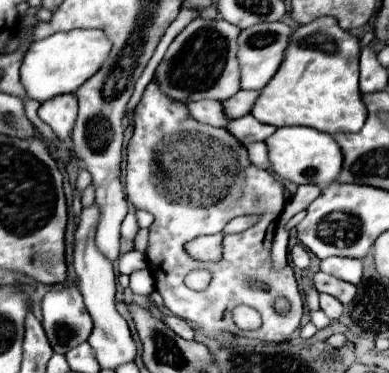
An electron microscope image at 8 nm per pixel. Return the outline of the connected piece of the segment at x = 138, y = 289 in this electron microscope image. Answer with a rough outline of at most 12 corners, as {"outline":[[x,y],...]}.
{"outline":[[149,269],[133,271],[131,291],[135,295],[151,295],[155,279]]}

